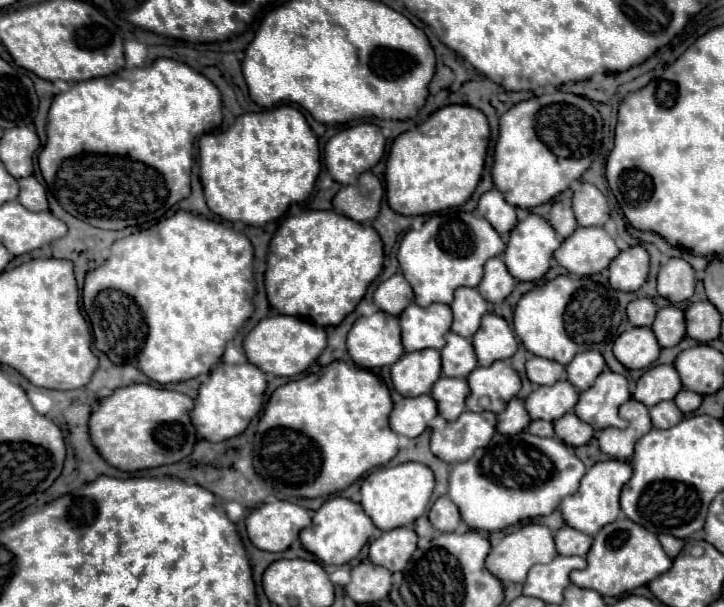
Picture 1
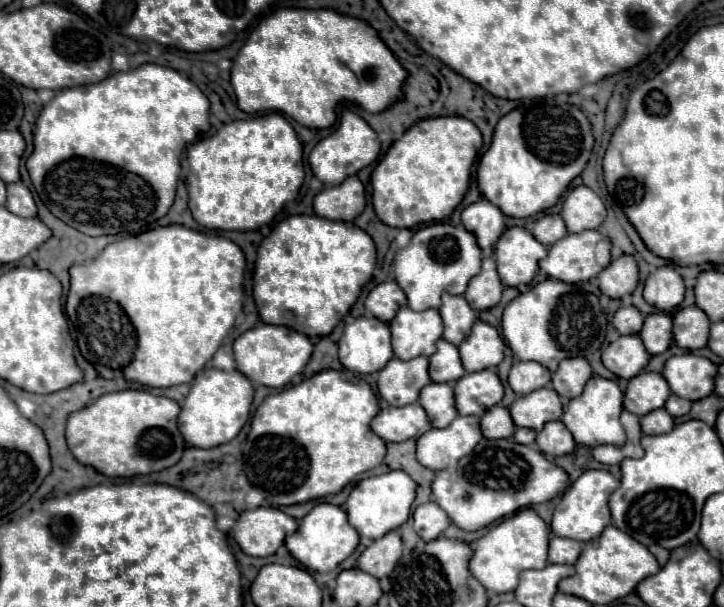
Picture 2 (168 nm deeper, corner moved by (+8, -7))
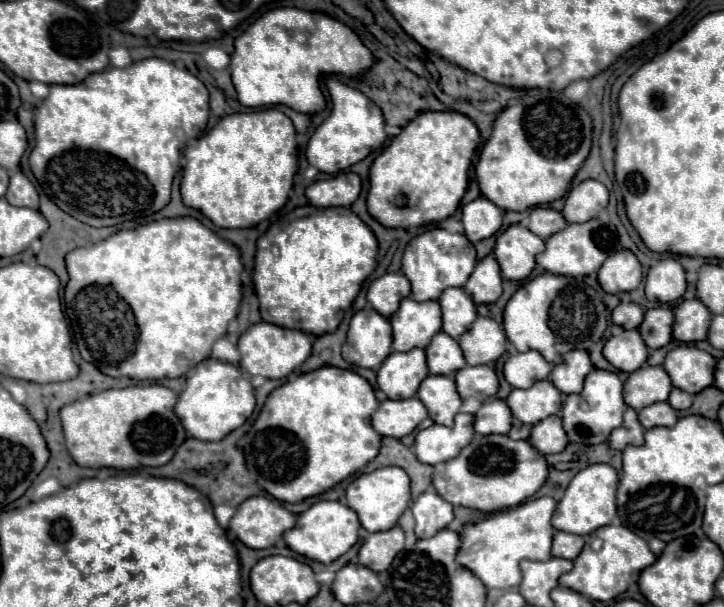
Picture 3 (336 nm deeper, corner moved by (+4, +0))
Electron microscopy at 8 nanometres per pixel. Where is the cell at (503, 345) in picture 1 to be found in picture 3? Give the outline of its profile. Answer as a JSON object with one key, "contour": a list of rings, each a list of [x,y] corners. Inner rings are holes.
{"contour":[[[478,316],[468,332],[460,336],[460,348],[470,366],[482,366],[496,362],[506,350],[506,334],[502,326],[492,320]]]}

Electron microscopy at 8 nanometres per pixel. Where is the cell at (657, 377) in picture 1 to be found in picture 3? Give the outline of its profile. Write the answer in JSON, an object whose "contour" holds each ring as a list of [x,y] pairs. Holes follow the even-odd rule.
{"contour":[[[644,366],[628,376],[624,384],[624,400],[630,408],[640,410],[648,404],[668,400],[670,390],[672,382],[662,366]]]}

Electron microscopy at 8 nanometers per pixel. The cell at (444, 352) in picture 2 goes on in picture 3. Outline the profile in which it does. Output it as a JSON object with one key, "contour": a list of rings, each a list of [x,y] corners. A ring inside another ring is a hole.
{"contour":[[[438,332],[432,338],[430,346],[426,348],[426,358],[428,358],[430,374],[452,376],[460,368],[466,366],[466,360],[462,356],[460,344],[452,336],[448,336],[446,332]]]}

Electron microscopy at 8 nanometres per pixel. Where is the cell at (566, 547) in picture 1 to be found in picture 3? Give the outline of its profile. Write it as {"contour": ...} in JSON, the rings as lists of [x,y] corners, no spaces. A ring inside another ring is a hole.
{"contour":[[[556,532],[554,534],[554,542],[552,542],[552,556],[560,556],[560,558],[568,558],[574,560],[580,550],[584,548],[584,538],[578,534],[570,534],[570,532]]]}

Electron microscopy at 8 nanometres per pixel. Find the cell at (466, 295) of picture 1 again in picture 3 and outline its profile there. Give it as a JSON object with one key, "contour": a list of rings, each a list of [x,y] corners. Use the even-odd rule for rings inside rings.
{"contour":[[[446,288],[440,296],[442,330],[452,338],[460,338],[476,320],[476,304],[462,288]]]}

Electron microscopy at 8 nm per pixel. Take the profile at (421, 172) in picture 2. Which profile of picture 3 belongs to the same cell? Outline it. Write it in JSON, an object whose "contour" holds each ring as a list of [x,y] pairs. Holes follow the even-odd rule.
{"contour":[[[420,112],[370,166],[368,212],[386,228],[416,228],[440,222],[456,212],[468,186],[468,168],[480,144],[478,126],[460,112]]]}

